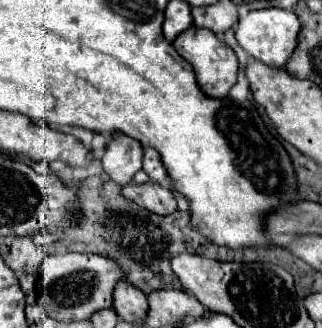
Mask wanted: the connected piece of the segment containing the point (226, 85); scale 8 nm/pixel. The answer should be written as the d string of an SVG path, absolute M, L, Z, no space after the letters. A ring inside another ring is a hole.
M189 27L187 31L183 31L175 41L173 47L177 49L177 53L189 61L193 65L195 77L199 87L203 89L203 93L207 93L207 97L227 97L229 89L237 83L237 57L233 53L233 49L229 45L225 45L223 41L217 39L215 33L211 33L209 29L199 29L199 27Z

